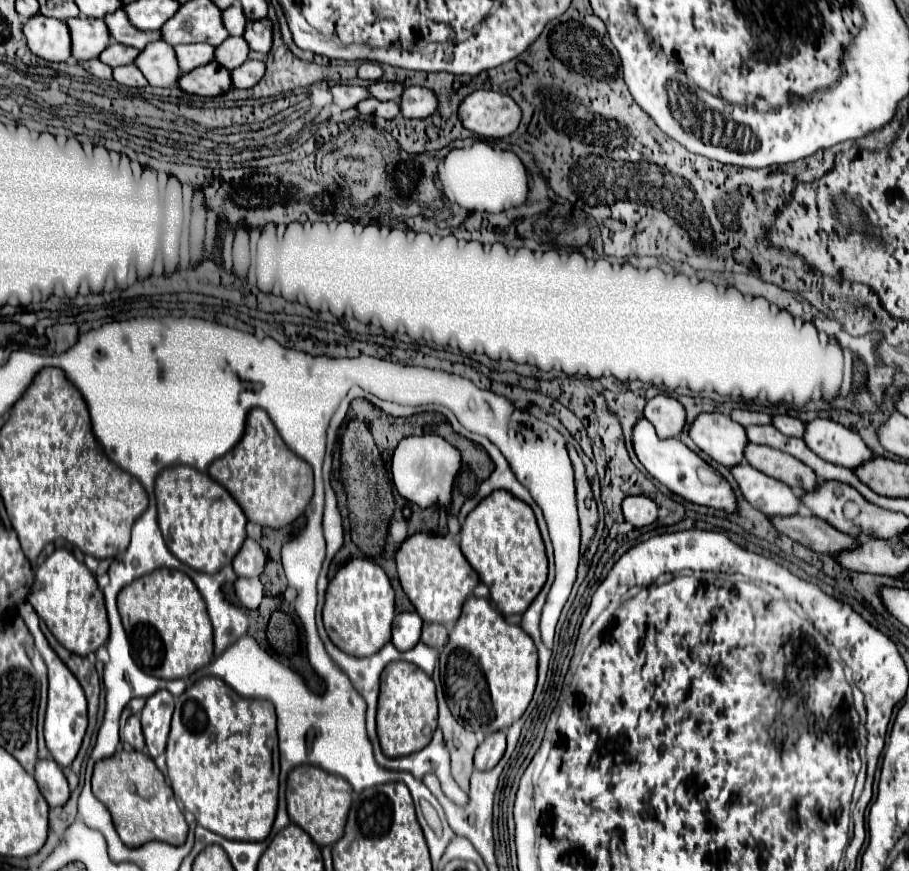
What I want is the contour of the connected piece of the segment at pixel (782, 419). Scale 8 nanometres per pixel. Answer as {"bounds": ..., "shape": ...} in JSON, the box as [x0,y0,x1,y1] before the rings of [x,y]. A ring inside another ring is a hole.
{"bounds":[772,415,804,437],"shape":[[[774,415],[772,425],[788,437],[802,437],[802,431],[804,431],[804,423],[790,415]]]}

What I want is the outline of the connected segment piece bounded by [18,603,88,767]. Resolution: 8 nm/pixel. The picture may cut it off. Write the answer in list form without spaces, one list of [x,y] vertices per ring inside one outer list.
[[[24,603],[18,607],[20,611],[20,617],[24,619],[26,627],[30,629],[32,637],[34,637],[34,647],[40,651],[46,667],[48,667],[48,705],[46,705],[46,719],[44,719],[44,741],[46,741],[46,747],[52,755],[52,759],[60,765],[60,767],[68,767],[74,759],[76,759],[76,753],[82,745],[82,739],[84,739],[84,733],[86,733],[86,725],[88,725],[88,719],[86,719],[86,697],[84,697],[84,691],[80,687],[80,683],[76,681],[76,677],[70,673],[70,669],[58,659],[58,655],[50,649],[46,637],[42,635],[40,627],[38,627],[38,615],[36,611],[32,609],[30,603]]]

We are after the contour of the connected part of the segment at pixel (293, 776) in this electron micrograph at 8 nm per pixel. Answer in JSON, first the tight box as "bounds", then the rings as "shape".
{"bounds":[286,765,352,847],"shape":[[[298,765],[288,775],[286,803],[288,803],[290,821],[296,823],[298,827],[302,827],[312,837],[314,843],[324,847],[324,845],[336,843],[342,837],[342,831],[346,825],[346,815],[348,815],[350,803],[352,803],[352,787],[342,777],[326,773],[320,767]]]}

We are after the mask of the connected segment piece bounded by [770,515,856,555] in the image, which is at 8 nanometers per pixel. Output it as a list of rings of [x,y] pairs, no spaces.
[[[788,515],[788,517],[770,517],[770,523],[778,527],[776,531],[788,535],[790,539],[810,547],[818,553],[836,555],[842,549],[856,547],[856,539],[840,533],[830,523],[824,523],[818,517],[804,517],[804,515]]]

